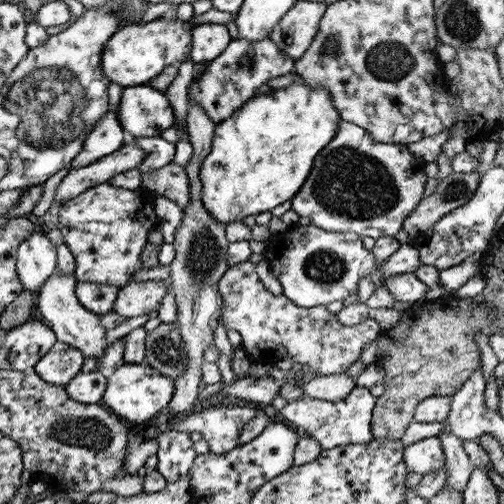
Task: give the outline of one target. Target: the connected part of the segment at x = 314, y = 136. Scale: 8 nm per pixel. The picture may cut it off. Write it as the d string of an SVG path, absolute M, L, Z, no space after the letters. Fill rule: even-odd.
M295 75L295 83L272 89L269 93L256 94L233 111L232 116L216 124L209 153L199 166L198 178L201 182L201 205L217 222L239 222L245 216L270 212L279 204L290 201L307 180L317 152L321 152L335 136L341 117L333 108L330 92L326 88L306 86L302 78Z

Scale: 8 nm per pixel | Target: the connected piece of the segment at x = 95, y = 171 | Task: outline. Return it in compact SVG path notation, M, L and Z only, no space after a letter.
M127 138L121 149L88 166L69 170L54 192L53 203L56 201L61 206L86 189L105 183L109 178L113 178L112 176L137 169L137 163L141 161L143 153L135 144L131 144L131 138Z

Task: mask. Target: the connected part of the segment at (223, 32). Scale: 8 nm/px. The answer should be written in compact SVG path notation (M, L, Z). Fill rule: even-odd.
M215 23L194 25L191 38L192 45L188 59L194 63L208 62L217 58L231 39L225 25Z

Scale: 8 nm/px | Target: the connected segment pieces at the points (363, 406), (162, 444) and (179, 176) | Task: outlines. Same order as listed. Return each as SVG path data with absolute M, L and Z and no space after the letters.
M355 385L343 400L326 402L303 396L297 400L289 400L280 413L299 434L317 441L321 449L329 450L346 444L368 443L373 438L370 420L375 400L371 394L367 394L365 388Z
M170 427L160 429L157 441L155 456L158 463L155 464L154 469L165 479L165 482L171 484L188 474L196 457L193 441L188 433Z
M169 163L167 166L140 174L144 191L152 196L162 196L183 209L189 202L189 185L183 168Z

